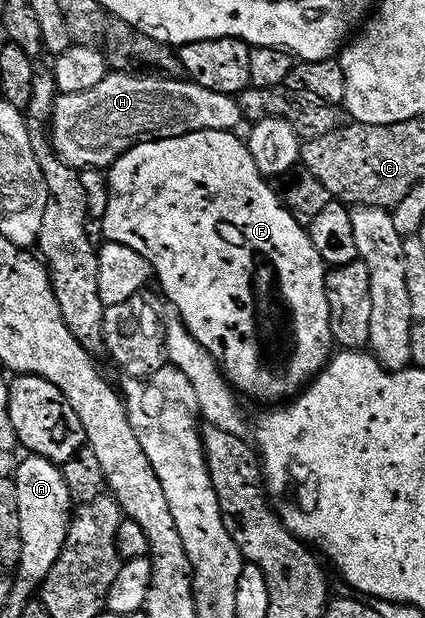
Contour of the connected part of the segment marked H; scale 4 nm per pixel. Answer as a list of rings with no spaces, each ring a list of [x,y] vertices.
[[[116,75],[105,76],[95,89],[87,89],[70,95],[58,94],[53,106],[51,120],[51,142],[58,157],[67,165],[78,169],[85,167],[112,168],[119,156],[127,153],[140,143],[157,143],[160,139],[174,139],[200,131],[232,131],[243,123],[240,102],[234,96],[215,93],[203,89],[203,85],[188,78],[170,79],[151,75]]]

